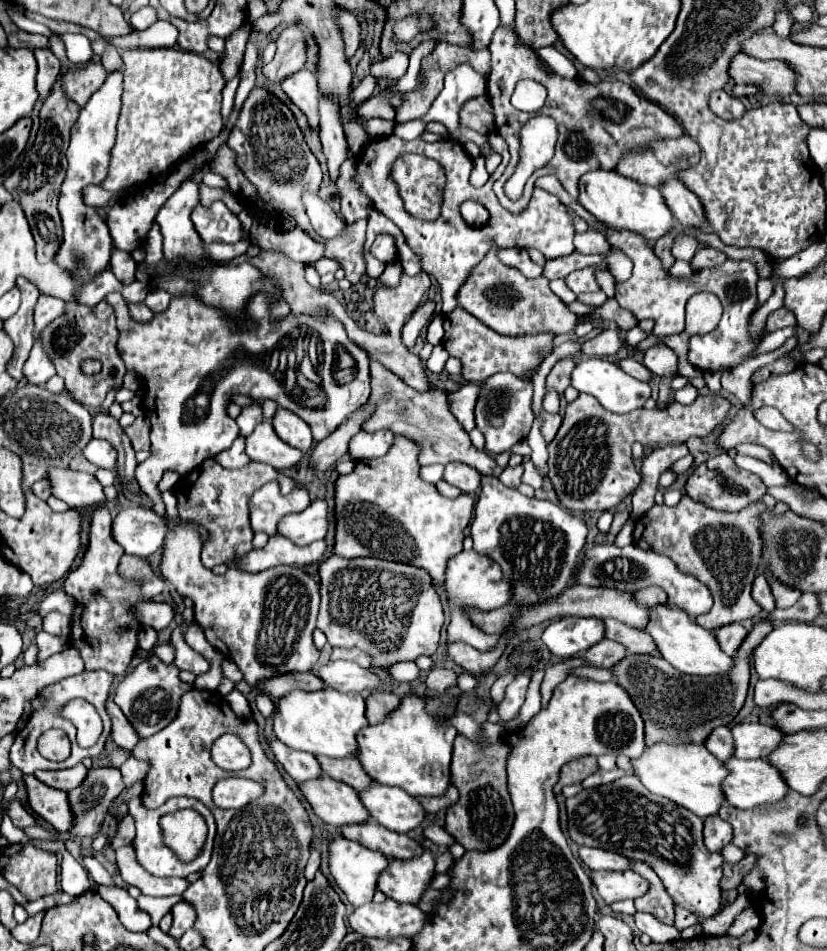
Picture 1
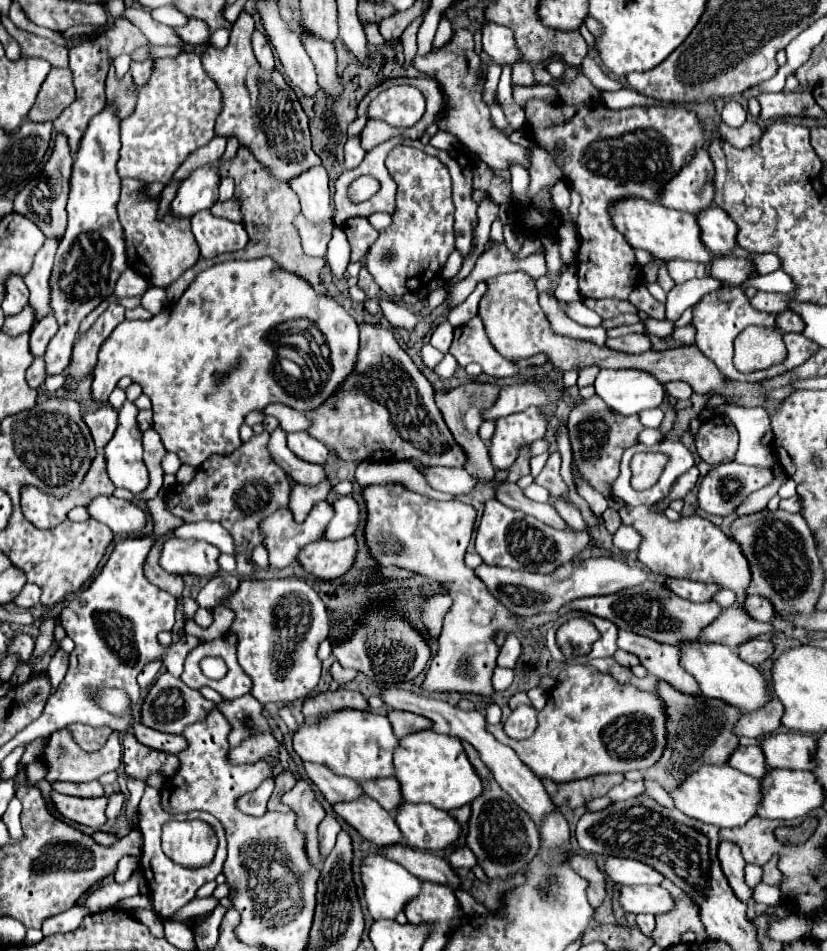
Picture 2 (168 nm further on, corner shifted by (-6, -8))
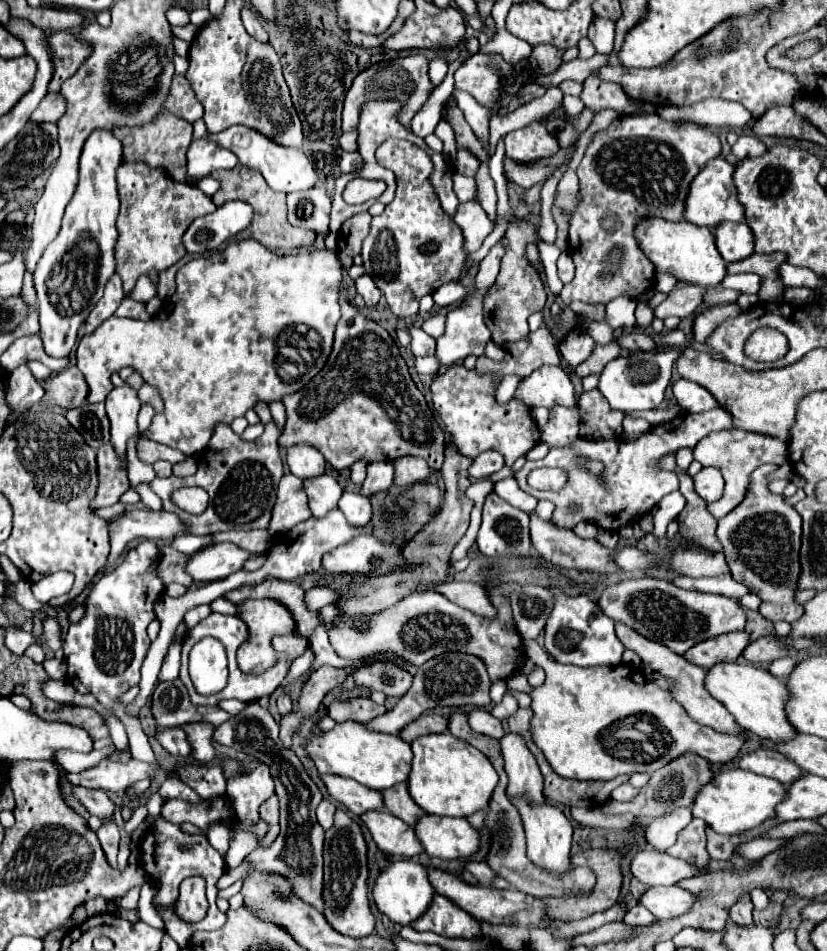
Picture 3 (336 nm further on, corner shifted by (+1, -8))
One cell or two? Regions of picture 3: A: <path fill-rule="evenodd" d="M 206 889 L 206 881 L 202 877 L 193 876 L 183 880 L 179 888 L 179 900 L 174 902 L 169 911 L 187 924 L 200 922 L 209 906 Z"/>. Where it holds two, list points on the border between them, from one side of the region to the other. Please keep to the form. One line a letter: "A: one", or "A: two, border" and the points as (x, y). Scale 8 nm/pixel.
A: one

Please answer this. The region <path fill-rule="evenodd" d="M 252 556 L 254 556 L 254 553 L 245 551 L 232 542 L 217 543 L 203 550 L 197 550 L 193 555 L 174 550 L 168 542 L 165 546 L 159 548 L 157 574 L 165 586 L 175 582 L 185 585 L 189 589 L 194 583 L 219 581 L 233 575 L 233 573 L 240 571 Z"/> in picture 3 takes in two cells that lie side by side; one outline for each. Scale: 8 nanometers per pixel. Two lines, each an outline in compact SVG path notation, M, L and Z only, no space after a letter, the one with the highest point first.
M169 542L159 548L157 574L165 586L175 582L189 589L195 583L194 578L191 578L186 572L191 556L191 554L174 550Z
M221 542L197 550L189 558L186 572L198 584L219 581L240 571L252 556L254 553L245 551L232 542Z

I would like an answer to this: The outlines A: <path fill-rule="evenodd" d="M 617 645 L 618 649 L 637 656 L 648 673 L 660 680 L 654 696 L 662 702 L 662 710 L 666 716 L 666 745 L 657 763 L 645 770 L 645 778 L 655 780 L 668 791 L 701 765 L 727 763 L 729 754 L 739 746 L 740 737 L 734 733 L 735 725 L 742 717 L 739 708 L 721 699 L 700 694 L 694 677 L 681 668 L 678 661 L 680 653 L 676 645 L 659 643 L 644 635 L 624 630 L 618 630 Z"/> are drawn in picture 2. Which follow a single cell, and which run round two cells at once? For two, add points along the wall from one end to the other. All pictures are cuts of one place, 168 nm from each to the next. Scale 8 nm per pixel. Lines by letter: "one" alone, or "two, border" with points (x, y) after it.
A: two, border (660, 680), (666, 680), (682, 691), (699, 694)

